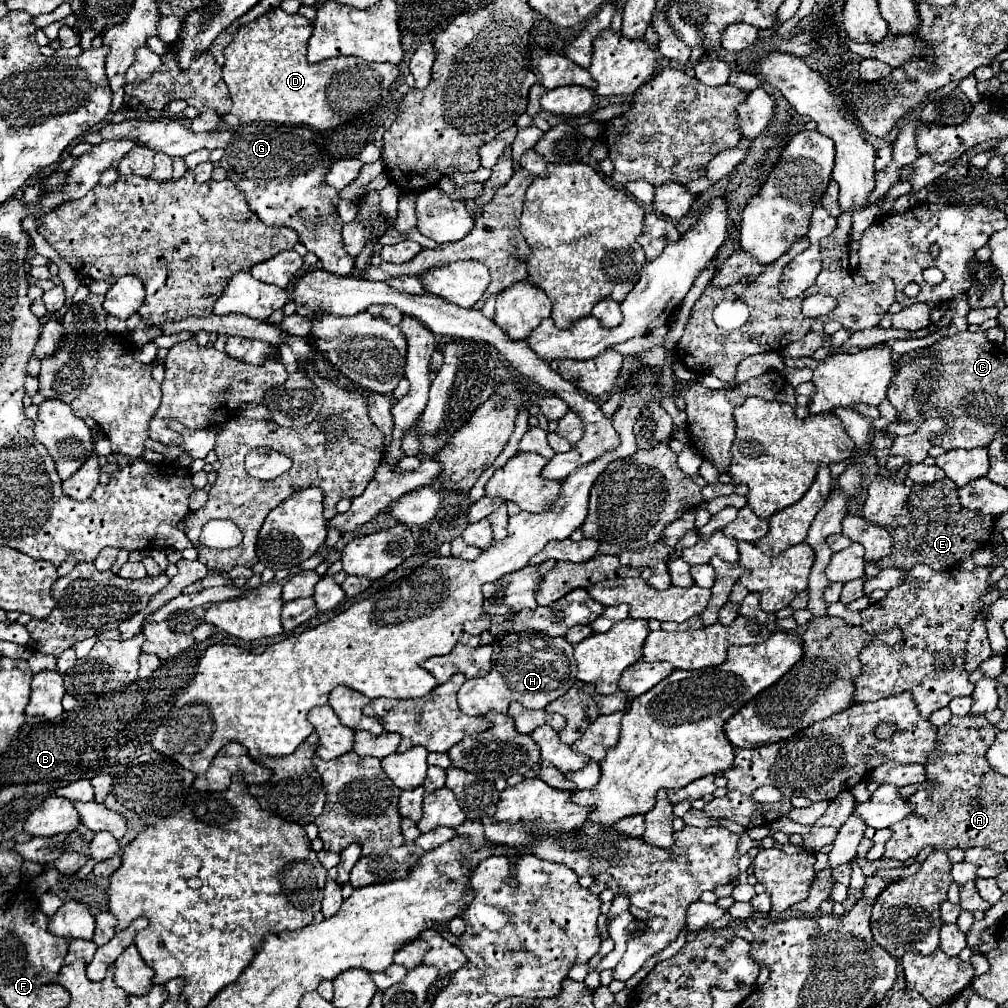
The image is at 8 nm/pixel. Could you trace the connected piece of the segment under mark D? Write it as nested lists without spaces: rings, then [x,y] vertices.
[[[274,8],[254,20],[248,26],[240,26],[230,46],[224,48],[224,82],[232,96],[232,110],[224,116],[228,126],[242,126],[253,122],[275,122],[281,125],[307,126],[316,130],[328,130],[344,124],[358,114],[370,112],[376,106],[390,102],[390,86],[400,76],[394,64],[366,62],[356,56],[340,56],[310,64],[306,60],[306,40],[312,26],[300,14],[286,14],[282,8]]]

